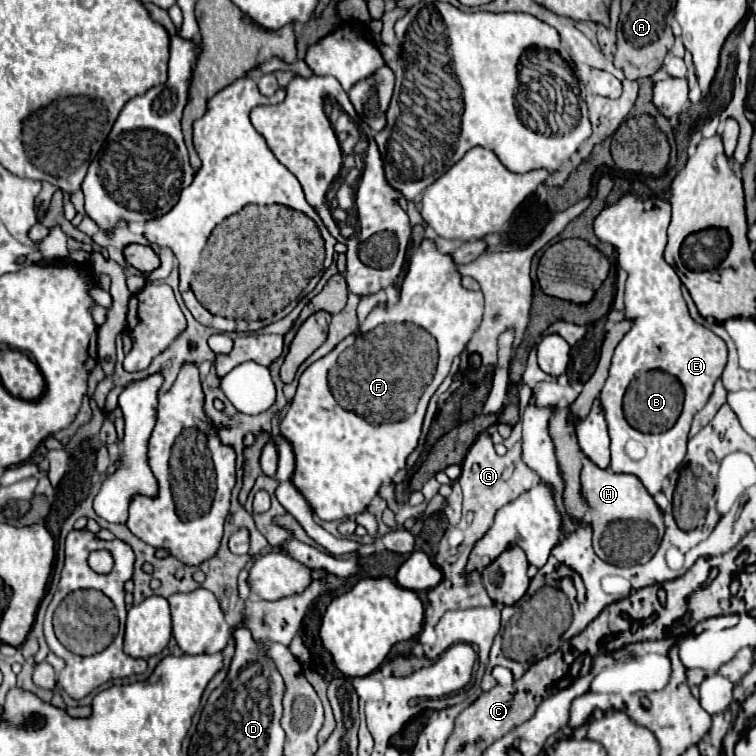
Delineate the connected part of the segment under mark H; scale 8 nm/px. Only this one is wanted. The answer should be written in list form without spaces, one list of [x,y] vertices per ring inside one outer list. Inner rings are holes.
[[[585,459],[581,469],[581,495],[593,513],[593,549],[603,561],[619,567],[631,567],[647,563],[655,555],[655,547],[659,547],[665,531],[663,513],[635,475],[613,473],[609,469],[601,471],[595,463]]]

